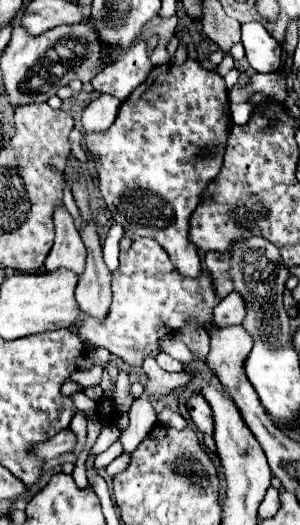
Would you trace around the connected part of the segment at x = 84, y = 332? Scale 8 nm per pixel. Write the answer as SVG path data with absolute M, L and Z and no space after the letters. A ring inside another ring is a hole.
M139 238L131 244L127 252L119 254L119 268L113 274L113 302L103 320L93 320L93 316L83 314L79 328L79 338L85 342L87 352L97 348L107 348L117 358L123 358L125 364L141 366L145 356L157 356L159 340L177 328L189 316L195 316L199 324L211 320L213 308L219 304L219 298L213 290L213 280L207 272L199 278L181 276L167 252L151 238Z

